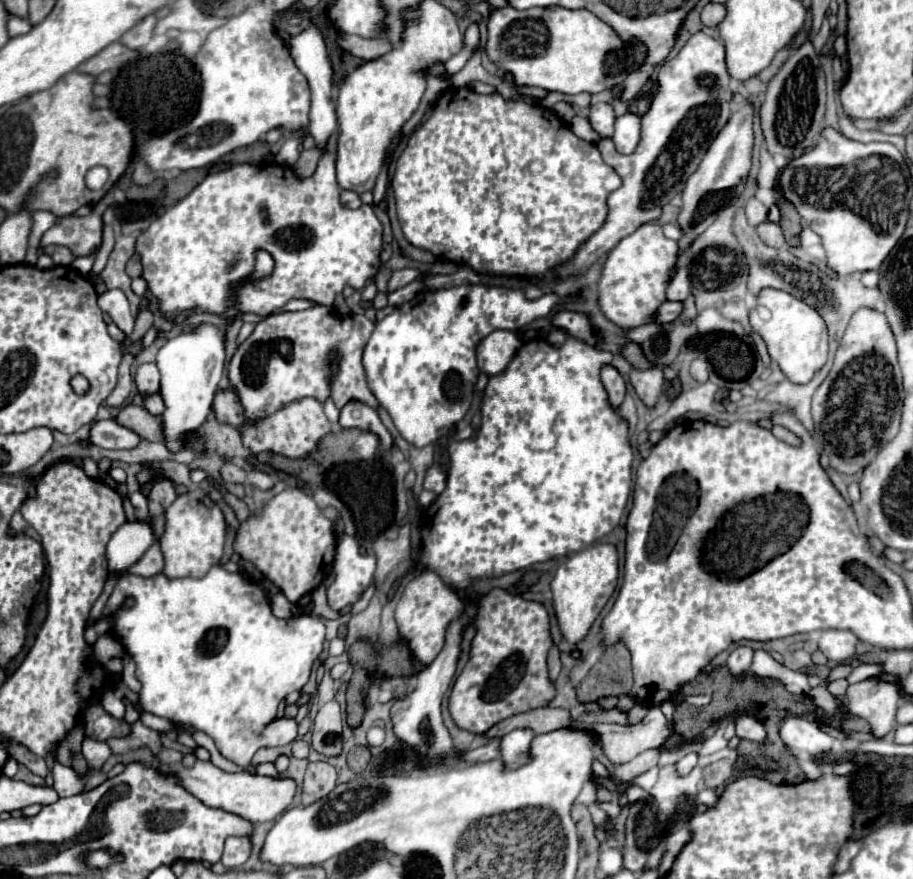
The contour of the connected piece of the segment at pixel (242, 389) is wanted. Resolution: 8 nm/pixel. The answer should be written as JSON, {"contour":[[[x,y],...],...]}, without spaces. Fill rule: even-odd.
{"contour":[[[319,304],[304,311],[286,311],[284,315],[268,315],[266,329],[264,329],[264,321],[256,323],[256,329],[236,349],[228,365],[230,389],[236,393],[242,405],[246,425],[254,425],[266,419],[266,415],[272,415],[274,411],[280,411],[282,407],[286,407],[286,403],[292,403],[294,399],[304,399],[304,397],[314,397],[320,403],[324,403],[326,399],[332,399],[338,409],[358,399],[360,403],[366,403],[368,407],[378,409],[380,403],[368,389],[364,367],[362,367],[362,353],[372,331],[374,331],[374,321],[370,321],[366,315],[340,317],[340,315],[334,315],[330,307]],[[330,355],[336,355],[336,367],[330,367]]]}

